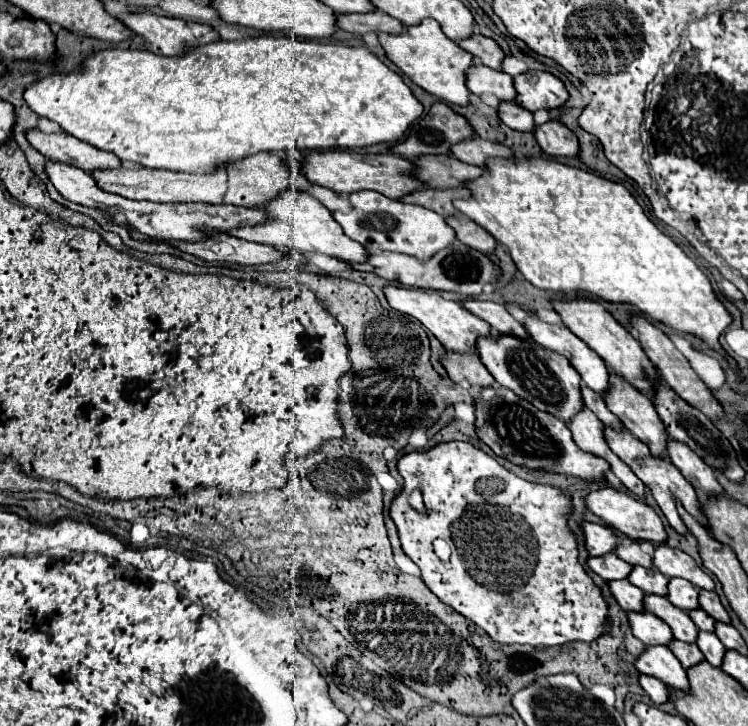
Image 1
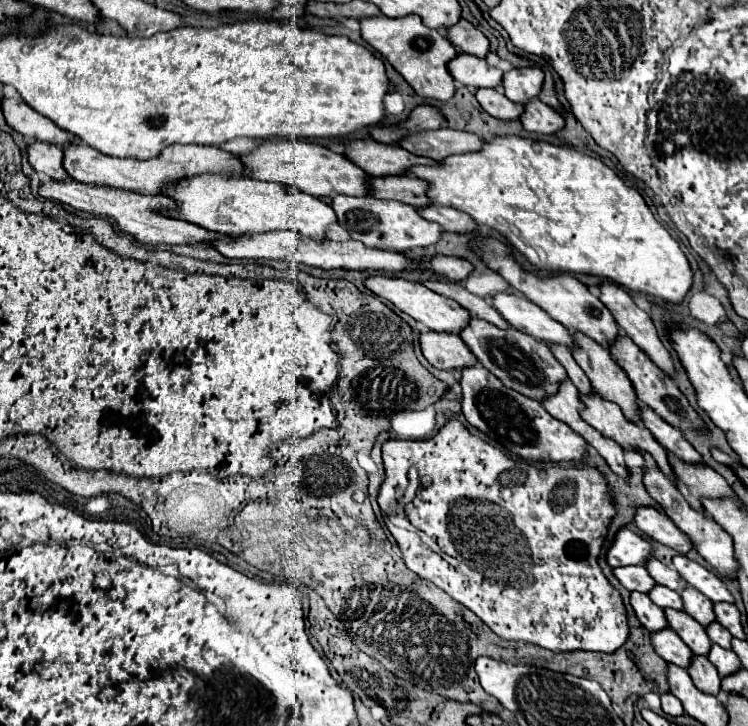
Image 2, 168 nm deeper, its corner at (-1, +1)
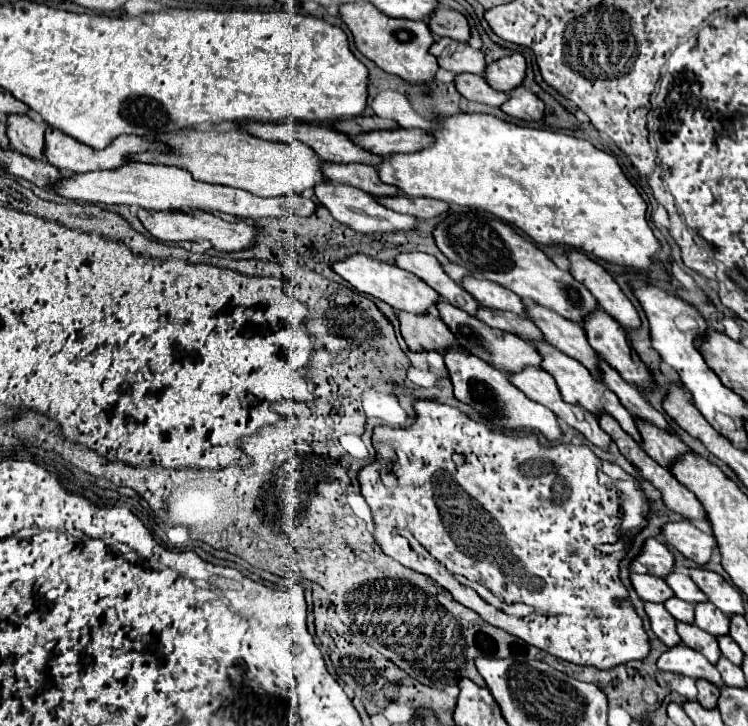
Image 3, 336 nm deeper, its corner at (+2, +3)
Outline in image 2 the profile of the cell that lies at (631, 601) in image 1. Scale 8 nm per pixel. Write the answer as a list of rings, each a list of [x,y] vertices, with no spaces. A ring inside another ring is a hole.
[[[631,592],[631,606],[633,606],[639,622],[647,630],[661,630],[663,626],[667,626],[663,610],[659,606],[655,606],[647,594]]]

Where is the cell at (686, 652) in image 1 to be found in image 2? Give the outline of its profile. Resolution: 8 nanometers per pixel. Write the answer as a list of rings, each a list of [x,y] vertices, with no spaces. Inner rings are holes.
[[[699,654],[691,656],[687,672],[689,672],[693,684],[699,690],[703,690],[707,694],[713,694],[713,696],[719,694],[719,690],[721,690],[721,678],[719,678],[715,666],[711,666],[711,662],[707,660],[707,656],[699,656]]]

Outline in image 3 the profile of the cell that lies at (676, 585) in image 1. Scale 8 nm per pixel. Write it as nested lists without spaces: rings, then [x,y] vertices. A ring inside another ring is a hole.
[[[712,602],[696,604],[696,626],[712,636],[726,636],[730,632],[730,618],[724,616]]]

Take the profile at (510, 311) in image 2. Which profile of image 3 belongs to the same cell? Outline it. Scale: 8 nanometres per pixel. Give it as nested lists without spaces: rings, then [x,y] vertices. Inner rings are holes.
[[[464,276],[460,280],[460,286],[472,294],[472,298],[486,308],[496,308],[496,310],[508,310],[514,314],[524,316],[524,308],[526,304],[520,300],[520,296],[516,296],[514,292],[506,290],[500,284],[492,284],[486,278],[480,276]]]

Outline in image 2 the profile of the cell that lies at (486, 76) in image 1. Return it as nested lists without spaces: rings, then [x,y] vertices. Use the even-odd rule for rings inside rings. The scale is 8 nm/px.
[[[459,54],[447,64],[451,76],[459,80],[469,90],[495,88],[503,90],[503,70],[489,66],[483,58],[473,58],[471,54]]]

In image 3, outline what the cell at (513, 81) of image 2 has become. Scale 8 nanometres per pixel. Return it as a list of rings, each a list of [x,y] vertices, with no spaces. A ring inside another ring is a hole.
[[[512,54],[506,58],[500,58],[496,62],[490,62],[486,66],[486,82],[500,90],[500,92],[510,92],[512,88],[520,86],[524,80],[524,72],[526,72],[526,60],[522,54]]]

